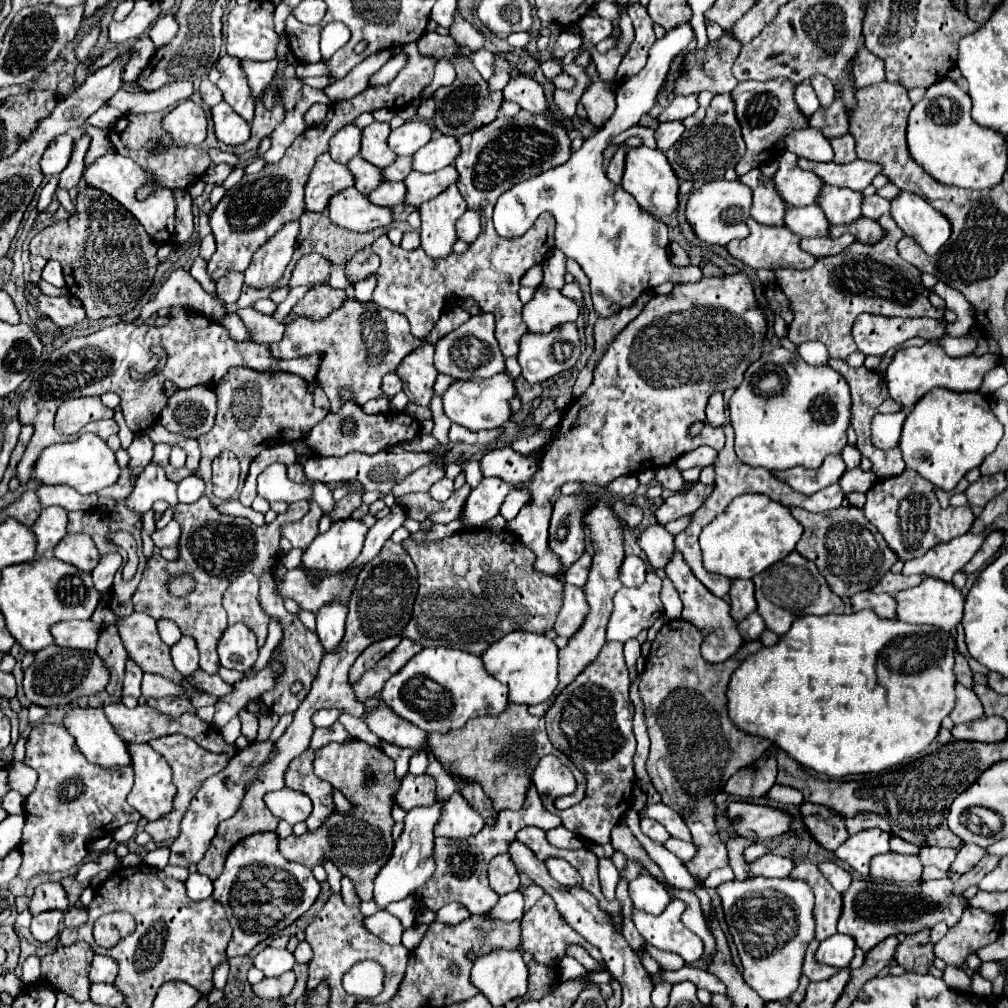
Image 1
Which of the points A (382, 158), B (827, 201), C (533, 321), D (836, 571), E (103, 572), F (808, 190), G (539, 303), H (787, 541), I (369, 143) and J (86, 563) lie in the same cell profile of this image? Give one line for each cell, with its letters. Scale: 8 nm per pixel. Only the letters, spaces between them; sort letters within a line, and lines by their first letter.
A I
B
C G
D
E
F
H
J

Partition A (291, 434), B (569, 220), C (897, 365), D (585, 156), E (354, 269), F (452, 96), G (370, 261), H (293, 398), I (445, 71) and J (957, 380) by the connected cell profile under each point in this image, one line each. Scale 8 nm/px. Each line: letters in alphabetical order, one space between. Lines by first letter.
A H
B D
C J
E G
F
I

